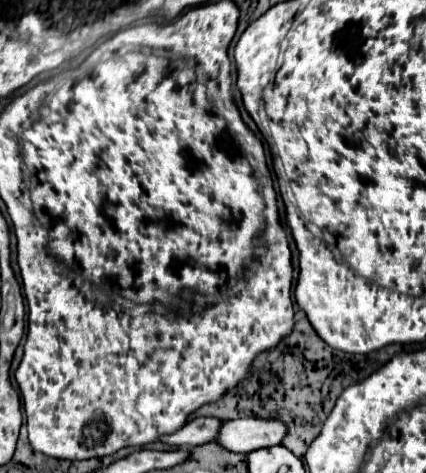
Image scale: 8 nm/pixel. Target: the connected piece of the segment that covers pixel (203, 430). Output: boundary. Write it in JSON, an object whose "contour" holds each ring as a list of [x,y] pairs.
{"contour":[[[196,417],[192,421],[188,421],[180,431],[164,437],[164,443],[170,445],[178,445],[178,447],[196,447],[196,445],[204,445],[210,443],[218,437],[222,427],[222,421],[216,417]]]}

